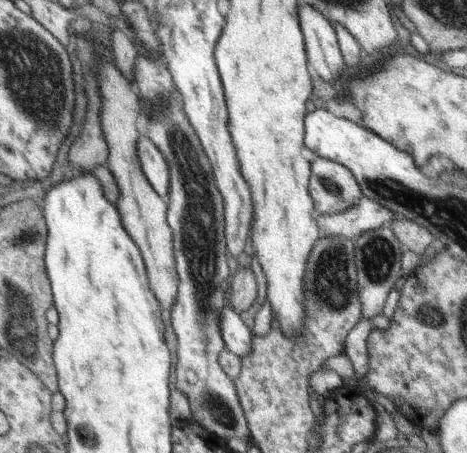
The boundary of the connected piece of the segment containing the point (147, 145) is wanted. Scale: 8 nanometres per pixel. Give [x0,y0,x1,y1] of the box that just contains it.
[138,136,170,199]

